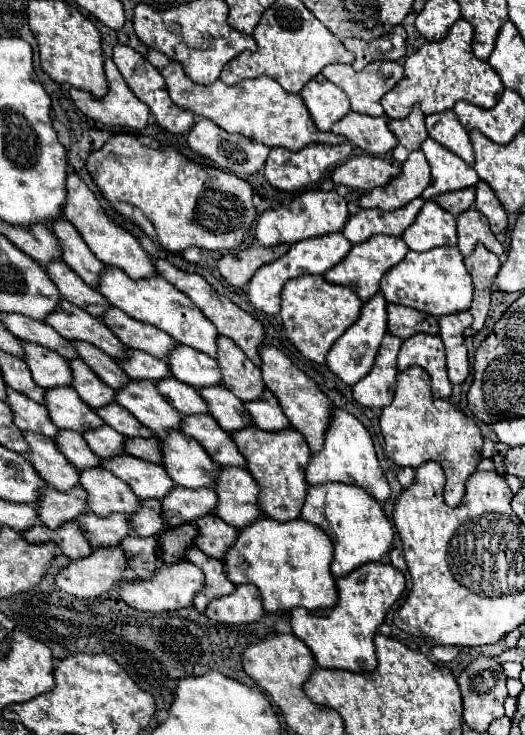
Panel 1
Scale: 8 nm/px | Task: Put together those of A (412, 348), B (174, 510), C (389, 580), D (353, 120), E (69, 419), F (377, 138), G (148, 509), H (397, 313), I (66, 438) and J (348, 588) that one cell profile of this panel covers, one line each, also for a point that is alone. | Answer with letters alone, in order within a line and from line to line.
A
B
C J
D F
E
G
H
I

